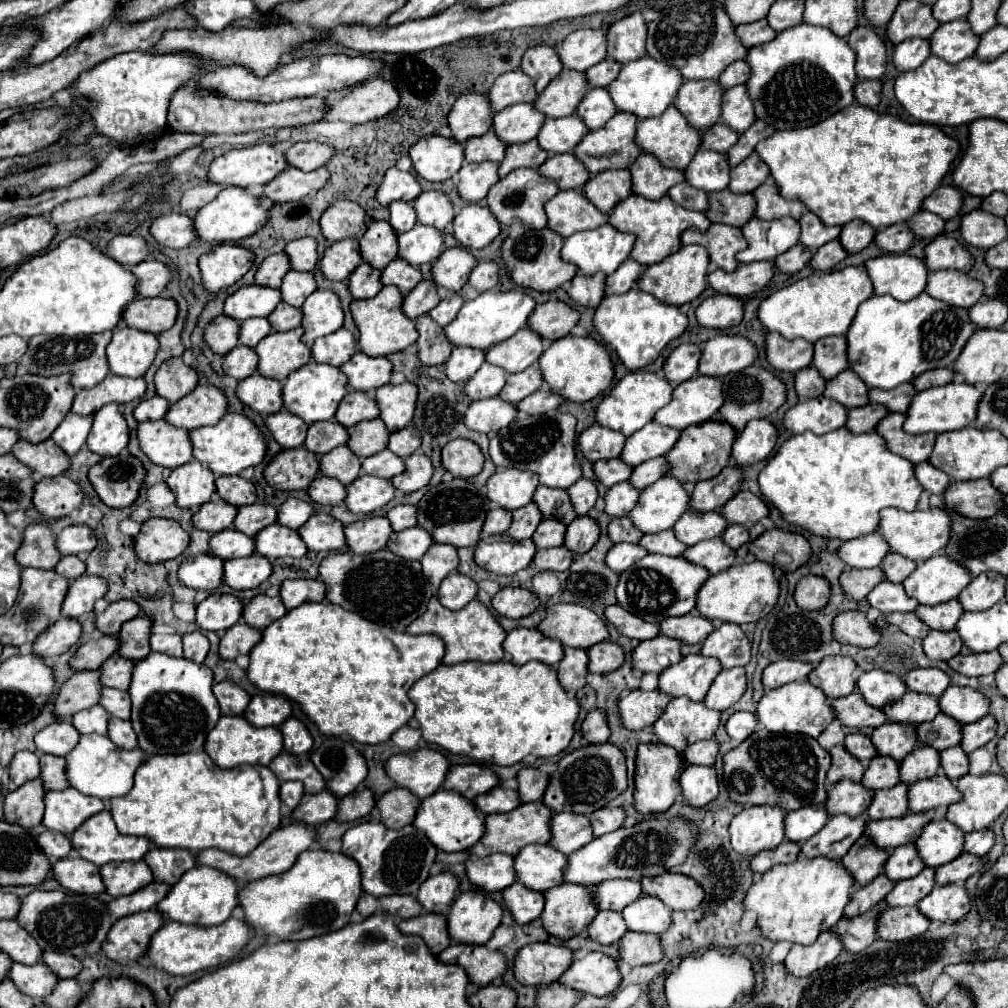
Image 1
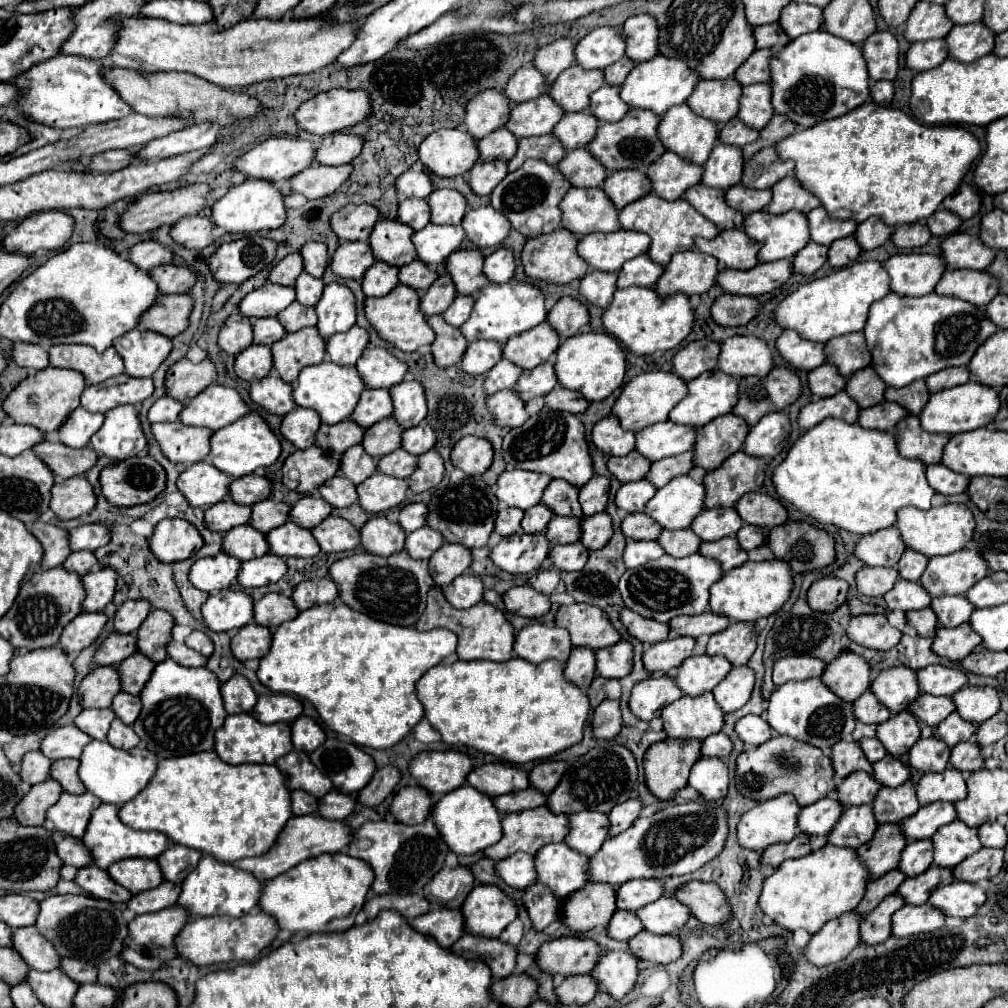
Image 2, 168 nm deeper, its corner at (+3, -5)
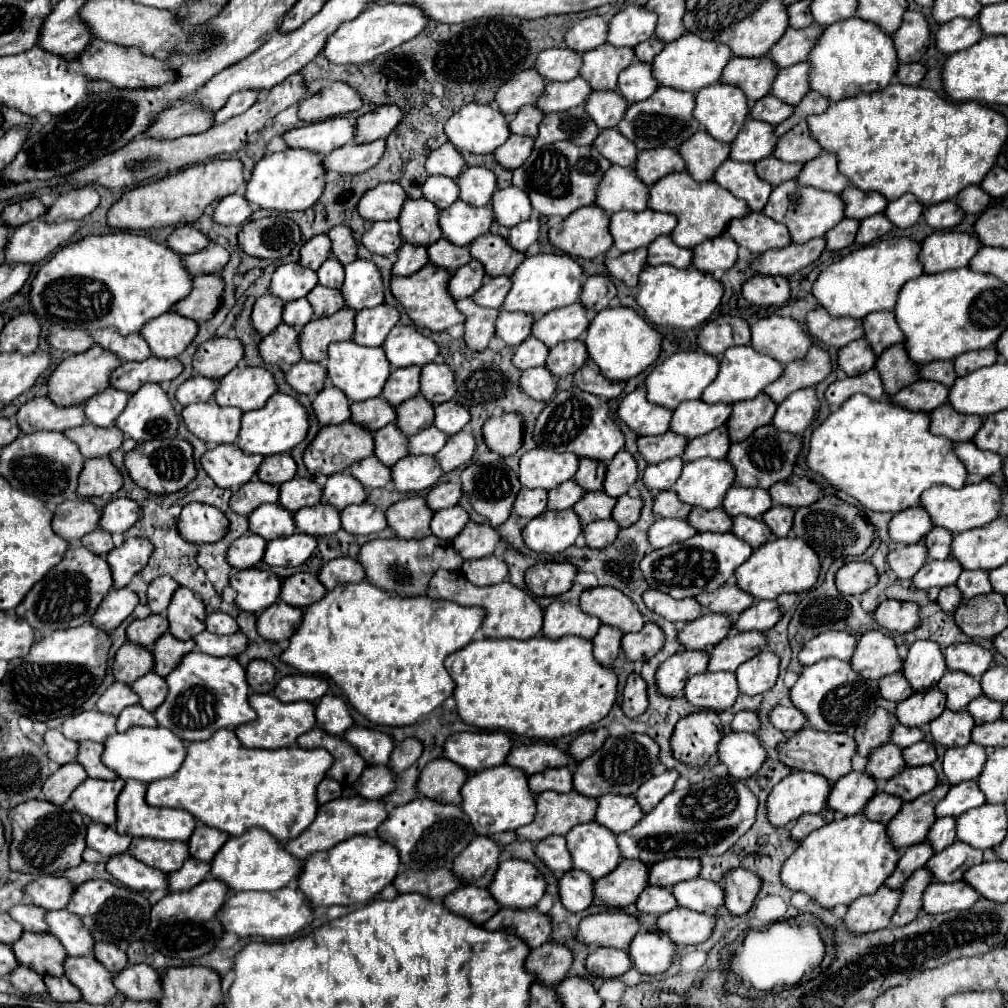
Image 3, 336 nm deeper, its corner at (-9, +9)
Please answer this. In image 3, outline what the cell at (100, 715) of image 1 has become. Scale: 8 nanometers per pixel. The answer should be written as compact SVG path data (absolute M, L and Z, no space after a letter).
M115 682L115 684L109 686L109 688L105 690L105 694L99 698L97 710L105 712L105 714L117 716L123 708L133 706L133 704L139 704L139 696L131 690L131 686L129 686L129 684Z

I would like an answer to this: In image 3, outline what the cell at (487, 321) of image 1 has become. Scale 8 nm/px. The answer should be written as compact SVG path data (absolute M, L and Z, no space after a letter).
M535 254L521 264L511 276L511 290L503 302L503 310L509 312L527 312L533 316L547 314L555 308L575 304L583 286L583 268L581 264L567 254Z

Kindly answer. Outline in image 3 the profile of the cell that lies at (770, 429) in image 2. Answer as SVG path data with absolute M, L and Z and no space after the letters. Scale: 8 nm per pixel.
M815 388L797 390L777 406L773 426L783 432L803 434L815 420L817 412L819 412L819 398Z

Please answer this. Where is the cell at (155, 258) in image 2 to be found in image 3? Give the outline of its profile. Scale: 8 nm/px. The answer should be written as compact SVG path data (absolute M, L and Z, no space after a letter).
M179 226L171 236L169 236L169 248L173 248L175 252L189 256L195 252L201 252L209 246L209 236L203 234L201 230L193 228L193 226Z

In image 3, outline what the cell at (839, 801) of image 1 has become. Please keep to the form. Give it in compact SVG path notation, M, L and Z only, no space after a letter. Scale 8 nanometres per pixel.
M887 742L881 748L873 750L865 772L869 772L875 780L889 780L895 774L899 774L905 766L907 764L901 756L901 748L897 748L897 744L893 742Z

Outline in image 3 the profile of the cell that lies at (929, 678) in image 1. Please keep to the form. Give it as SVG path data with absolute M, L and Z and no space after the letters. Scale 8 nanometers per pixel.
M953 644L945 648L949 670L961 670L971 676L983 676L993 662L993 652L979 644Z

